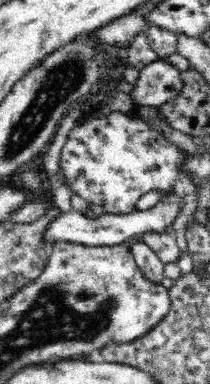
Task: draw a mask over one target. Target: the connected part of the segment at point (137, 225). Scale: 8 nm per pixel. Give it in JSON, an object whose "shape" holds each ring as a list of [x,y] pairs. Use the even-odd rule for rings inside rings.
{"shape":[[[179,192],[177,195],[176,193],[171,193],[169,197],[161,199],[161,201],[151,209],[136,210],[133,211],[133,213],[127,213],[127,215],[105,213],[101,217],[88,219],[82,213],[73,210],[69,213],[62,213],[62,211],[60,211],[58,217],[49,225],[47,232],[43,235],[43,240],[45,240],[45,245],[48,247],[53,242],[114,247],[115,245],[120,245],[119,243],[129,243],[135,235],[149,233],[149,231],[163,233],[163,231],[171,230],[175,220],[180,216],[182,207],[183,197]]]}

